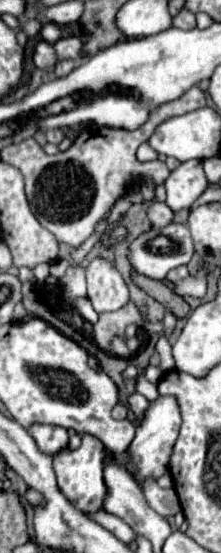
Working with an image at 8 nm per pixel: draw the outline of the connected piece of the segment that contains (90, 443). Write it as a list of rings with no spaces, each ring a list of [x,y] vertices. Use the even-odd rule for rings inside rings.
[[[82,435],[82,445],[74,451],[62,451],[54,455],[54,471],[58,477],[58,487],[66,495],[66,499],[82,513],[94,515],[102,509],[102,499],[106,497],[106,483],[102,483],[102,459],[114,459],[114,453],[104,447],[100,439],[94,435]]]

